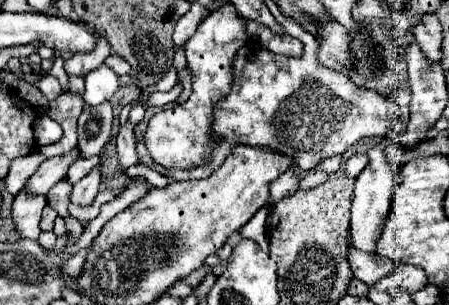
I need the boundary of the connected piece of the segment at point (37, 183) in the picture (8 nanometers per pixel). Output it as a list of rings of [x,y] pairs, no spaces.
[[[77,148],[67,154],[67,156],[57,156],[57,158],[49,158],[45,160],[37,172],[27,180],[25,184],[25,190],[31,192],[31,194],[47,194],[51,190],[51,186],[55,182],[59,182],[65,174],[67,174],[67,168],[73,160],[77,160]]]

